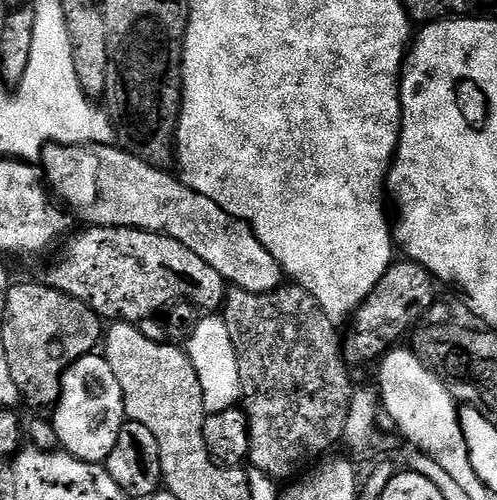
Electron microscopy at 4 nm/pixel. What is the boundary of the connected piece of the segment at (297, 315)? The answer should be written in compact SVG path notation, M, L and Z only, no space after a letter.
M282 286L274 292L248 292L242 288L233 288L225 298L223 319L227 334L231 334L231 346L235 346L235 354L239 362L243 411L249 419L251 446L249 447L248 463L259 469L263 474L267 474L275 482L282 482L281 480L285 480L284 482L292 481L298 474L304 473L314 462L320 461L330 451L328 448L337 439L340 441L345 435L345 423L348 420L348 412L351 410L355 383L353 384L352 378L349 377L351 368L343 351L342 333L340 331L337 333L338 325L321 309L319 302L315 302L315 298L310 292L296 286Z

